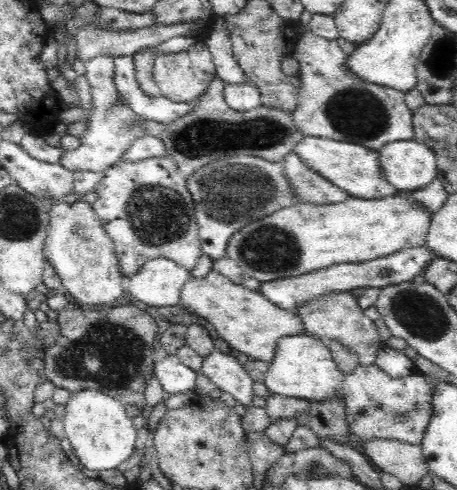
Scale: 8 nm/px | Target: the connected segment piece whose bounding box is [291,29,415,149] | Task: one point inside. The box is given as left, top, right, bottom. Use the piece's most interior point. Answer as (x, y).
(333, 104)

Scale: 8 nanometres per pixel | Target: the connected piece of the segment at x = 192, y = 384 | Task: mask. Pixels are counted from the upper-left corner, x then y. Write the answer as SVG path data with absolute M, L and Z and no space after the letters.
M168 355L154 365L155 378L162 384L166 394L179 394L196 388L197 373L188 368L178 355Z

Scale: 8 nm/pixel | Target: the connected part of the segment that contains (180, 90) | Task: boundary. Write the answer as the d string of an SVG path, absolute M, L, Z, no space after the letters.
M200 41L178 53L158 55L152 62L152 80L156 81L164 97L177 103L190 102L201 97L216 74L212 51L206 43Z

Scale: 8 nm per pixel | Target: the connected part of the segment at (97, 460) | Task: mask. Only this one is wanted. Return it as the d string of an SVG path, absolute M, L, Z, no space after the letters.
M98 390L72 393L63 419L66 437L79 462L88 470L112 470L135 454L137 430L127 409L120 400Z

